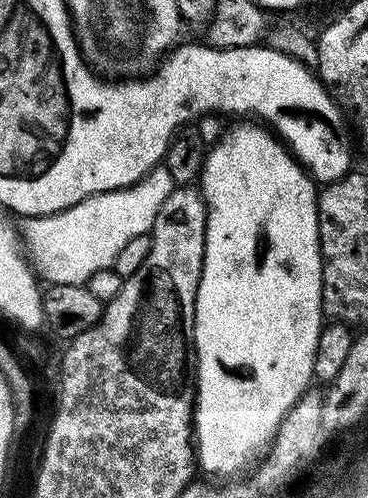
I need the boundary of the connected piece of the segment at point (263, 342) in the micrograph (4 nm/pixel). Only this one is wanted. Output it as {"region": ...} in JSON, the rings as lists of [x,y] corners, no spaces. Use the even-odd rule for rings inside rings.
{"region":[[[243,120],[240,126],[224,129],[222,138],[214,143],[206,151],[203,160],[201,173],[201,193],[207,205],[207,227],[205,228],[205,256],[203,257],[203,275],[199,277],[199,287],[197,288],[197,300],[195,301],[195,412],[193,415],[193,445],[195,448],[195,461],[200,471],[204,470],[207,475],[215,480],[239,480],[248,472],[254,471],[259,463],[267,456],[267,451],[271,449],[271,442],[277,436],[285,416],[295,407],[296,402],[307,393],[313,382],[313,364],[315,363],[315,353],[317,352],[317,340],[319,331],[325,325],[325,315],[323,312],[323,297],[321,296],[321,284],[323,283],[323,261],[319,255],[319,221],[317,220],[317,183],[310,173],[305,169],[302,162],[291,153],[290,149],[266,125],[255,120]]]}

